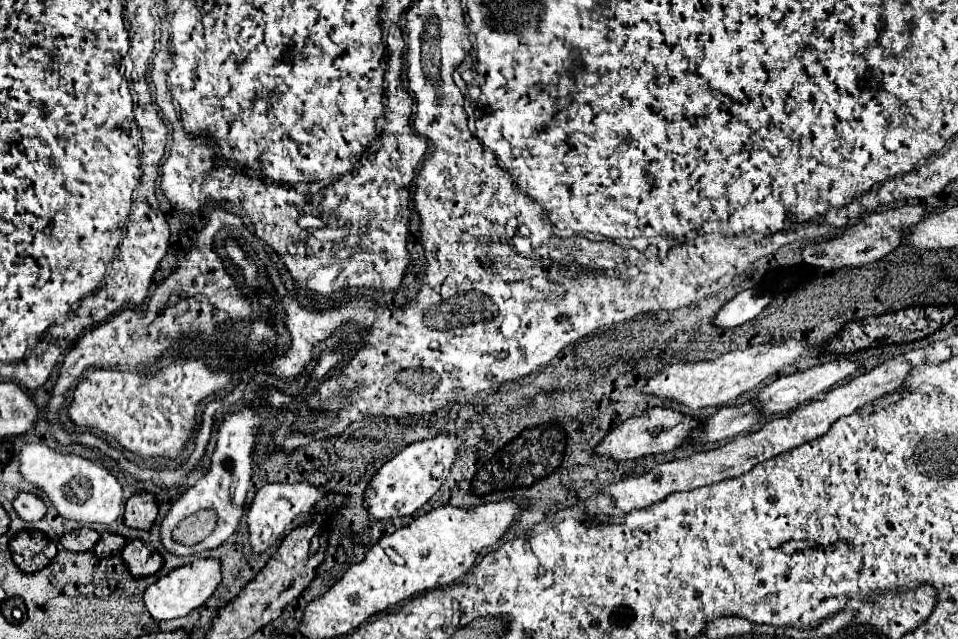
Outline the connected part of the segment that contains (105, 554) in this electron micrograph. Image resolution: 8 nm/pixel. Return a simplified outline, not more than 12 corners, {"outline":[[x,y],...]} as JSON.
{"outline":[[103,532],[93,548],[95,556],[117,556],[125,546],[119,534]]}

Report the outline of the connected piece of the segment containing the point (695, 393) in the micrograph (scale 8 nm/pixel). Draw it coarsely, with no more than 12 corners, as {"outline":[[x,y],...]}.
{"outline":[[803,342],[671,364],[641,392],[689,408],[729,404],[795,362]]}

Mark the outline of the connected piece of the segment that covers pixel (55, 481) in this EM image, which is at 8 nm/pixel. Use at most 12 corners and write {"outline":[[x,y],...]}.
{"outline":[[23,444],[21,476],[65,520],[111,524],[123,486],[103,466]]}

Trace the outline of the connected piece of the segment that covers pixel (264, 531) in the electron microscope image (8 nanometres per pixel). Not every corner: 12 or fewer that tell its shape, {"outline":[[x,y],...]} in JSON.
{"outline":[[309,482],[267,484],[247,510],[253,554],[275,546],[319,498]]}

